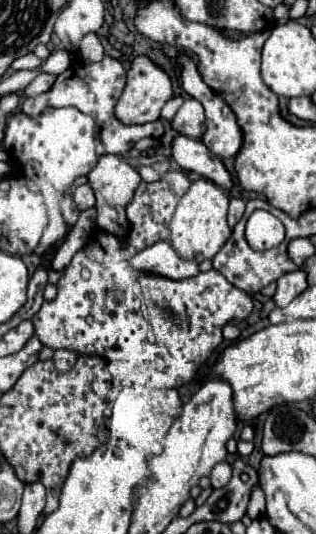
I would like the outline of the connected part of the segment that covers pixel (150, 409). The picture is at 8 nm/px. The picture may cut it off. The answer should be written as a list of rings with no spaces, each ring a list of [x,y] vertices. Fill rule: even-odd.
[[[162,180],[158,182],[142,182],[128,204],[128,220],[132,222],[132,234],[128,236],[128,244],[122,244],[118,238],[112,238],[95,229],[87,244],[82,250],[76,253],[72,262],[66,268],[65,273],[57,283],[57,296],[52,301],[44,301],[40,312],[32,318],[36,334],[44,346],[50,346],[52,350],[66,348],[79,355],[92,355],[104,358],[108,369],[112,375],[112,410],[110,418],[106,420],[106,444],[128,444],[130,448],[144,449],[147,461],[152,456],[162,454],[164,450],[164,436],[168,434],[171,422],[166,423],[160,419],[162,412],[169,415],[166,410],[162,410],[160,402],[157,401],[157,388],[169,389],[180,388],[187,383],[191,383],[202,364],[212,356],[212,352],[222,344],[222,326],[228,324],[230,320],[246,318],[252,312],[252,298],[232,286],[220,272],[208,270],[200,272],[194,278],[186,278],[182,282],[170,280],[162,276],[152,276],[148,272],[136,272],[128,268],[128,258],[132,254],[148,248],[150,244],[160,242],[162,238],[168,238],[168,226],[172,220],[172,214],[176,210],[178,196],[172,194],[170,186]]]

